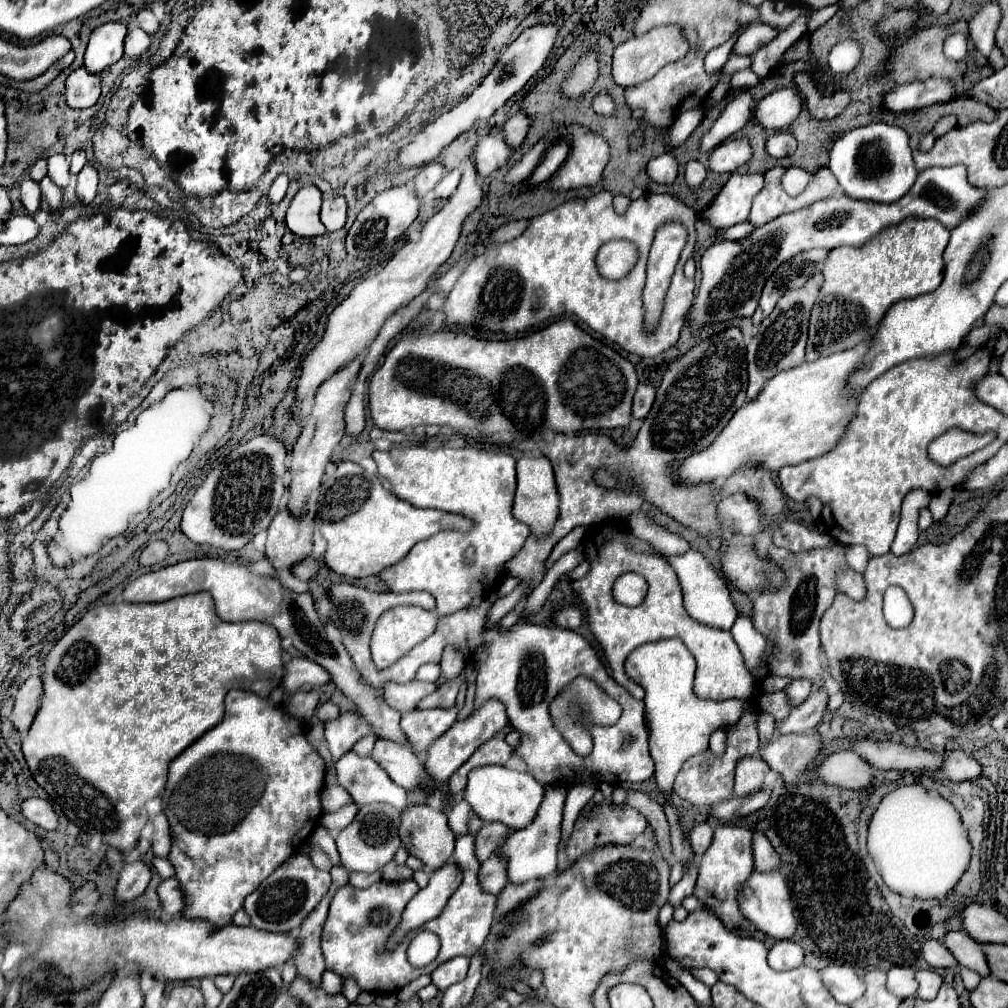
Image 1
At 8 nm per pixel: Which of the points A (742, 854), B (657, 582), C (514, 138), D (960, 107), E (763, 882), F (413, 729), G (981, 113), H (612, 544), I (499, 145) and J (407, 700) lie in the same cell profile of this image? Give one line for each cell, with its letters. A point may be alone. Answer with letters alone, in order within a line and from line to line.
A
B H
C
D G
E
F
I
J

